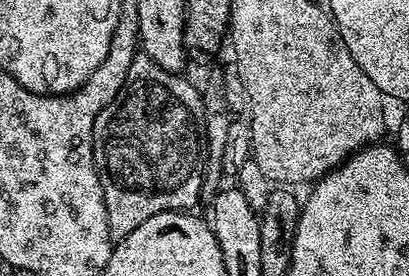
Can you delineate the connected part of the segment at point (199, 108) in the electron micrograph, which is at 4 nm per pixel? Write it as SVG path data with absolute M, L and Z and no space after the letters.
M139 53L136 54L133 65L129 65L129 77L125 77L125 85L121 85L121 93L97 113L97 121L93 121L93 161L101 181L101 189L105 197L105 213L109 221L109 233L112 240L118 241L124 239L137 225L142 225L144 221L149 221L149 217L157 217L157 213L166 211L187 211L203 195L203 164L204 164L204 147L206 146L206 115L203 108L203 96L200 88L194 87L187 79L182 79L182 74L174 71L161 69L157 61L153 61L149 56Z

